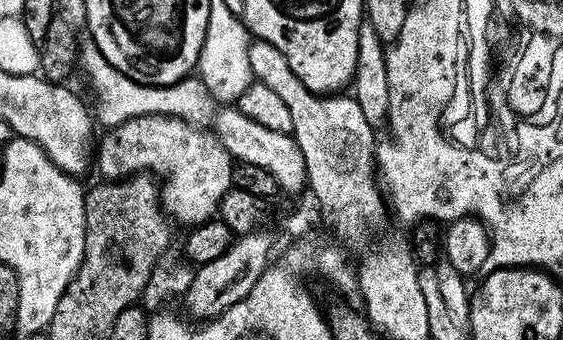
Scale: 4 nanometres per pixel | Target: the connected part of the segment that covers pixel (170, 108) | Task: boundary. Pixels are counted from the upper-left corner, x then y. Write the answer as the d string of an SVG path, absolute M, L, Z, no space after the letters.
M93 57L88 66L88 74L96 85L96 98L100 103L94 106L94 114L104 128L121 126L131 118L145 118L148 115L163 115L170 118L182 118L189 124L200 124L208 114L208 106L204 101L209 101L208 89L204 87L199 77L189 76L174 86L143 86L132 78L126 77L122 72L114 69L105 58Z

